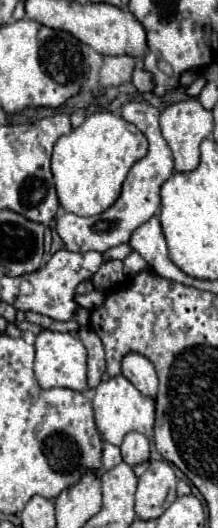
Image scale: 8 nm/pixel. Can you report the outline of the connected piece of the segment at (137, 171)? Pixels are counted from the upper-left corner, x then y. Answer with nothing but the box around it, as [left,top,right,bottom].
[56,102,174,252]

